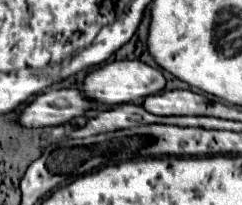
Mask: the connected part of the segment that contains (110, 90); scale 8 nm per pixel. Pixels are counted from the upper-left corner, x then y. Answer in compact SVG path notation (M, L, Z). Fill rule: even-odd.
M108 61L106 65L91 70L82 83L82 95L94 103L102 105L122 105L122 103L136 103L146 95L160 93L166 85L162 71L158 67L150 67L142 61Z

